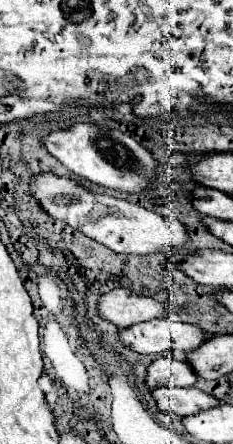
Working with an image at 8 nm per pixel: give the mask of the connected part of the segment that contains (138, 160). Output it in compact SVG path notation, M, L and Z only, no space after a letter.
M75 123L69 129L49 131L43 137L43 143L47 151L55 159L59 159L69 171L97 185L127 193L139 193L149 189L151 183L155 181L153 169L157 161L151 157L151 153L145 147L141 147L133 137L121 133L119 129L99 127L95 123Z

